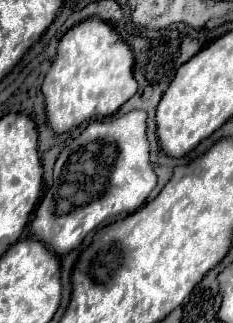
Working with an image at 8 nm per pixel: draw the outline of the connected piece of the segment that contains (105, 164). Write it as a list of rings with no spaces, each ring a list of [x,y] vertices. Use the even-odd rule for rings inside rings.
[[[131,110],[109,122],[91,122],[59,154],[53,186],[41,198],[31,222],[31,232],[55,254],[75,250],[93,228],[103,226],[111,216],[131,214],[145,204],[157,182],[149,164],[145,118],[145,112]]]

